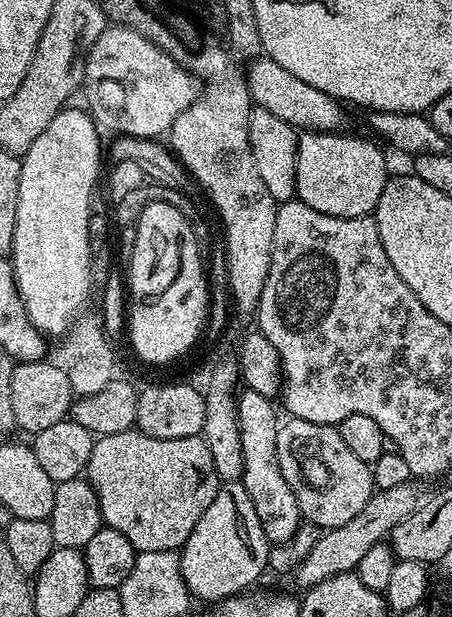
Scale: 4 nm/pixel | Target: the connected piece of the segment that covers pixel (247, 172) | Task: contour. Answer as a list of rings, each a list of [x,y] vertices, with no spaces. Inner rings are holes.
[[[220,76],[212,85],[203,89],[202,95],[194,102],[179,118],[172,124],[172,131],[170,133],[170,147],[173,152],[180,158],[181,164],[188,169],[189,177],[193,181],[196,180],[204,187],[204,192],[208,195],[210,203],[216,207],[216,212],[220,215],[220,220],[224,223],[224,253],[222,259],[227,268],[227,290],[230,293],[231,299],[236,302],[236,308],[240,312],[248,312],[248,314],[255,313],[256,302],[260,299],[262,294],[262,286],[266,286],[266,274],[270,274],[270,262],[272,261],[272,247],[274,246],[274,222],[276,221],[276,210],[278,202],[274,198],[270,198],[270,190],[266,190],[266,186],[262,183],[262,177],[258,175],[258,166],[254,166],[254,154],[252,147],[248,141],[248,123],[250,122],[250,114],[252,113],[254,105],[252,103],[252,95],[248,93],[248,85],[243,79],[240,80],[236,76]]]

